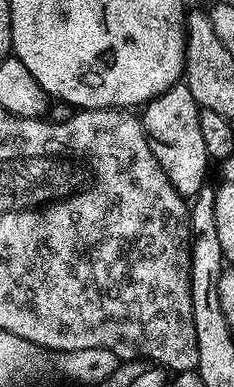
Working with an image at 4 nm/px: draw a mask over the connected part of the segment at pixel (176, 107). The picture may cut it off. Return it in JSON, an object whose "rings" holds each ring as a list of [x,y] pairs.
{"rings":[[[179,83],[166,93],[147,101],[140,113],[148,147],[152,147],[156,163],[160,163],[168,183],[184,199],[197,197],[198,192],[207,184],[208,158],[204,151],[204,139],[200,136],[199,108],[196,99],[192,99],[192,91],[185,83]]]}

